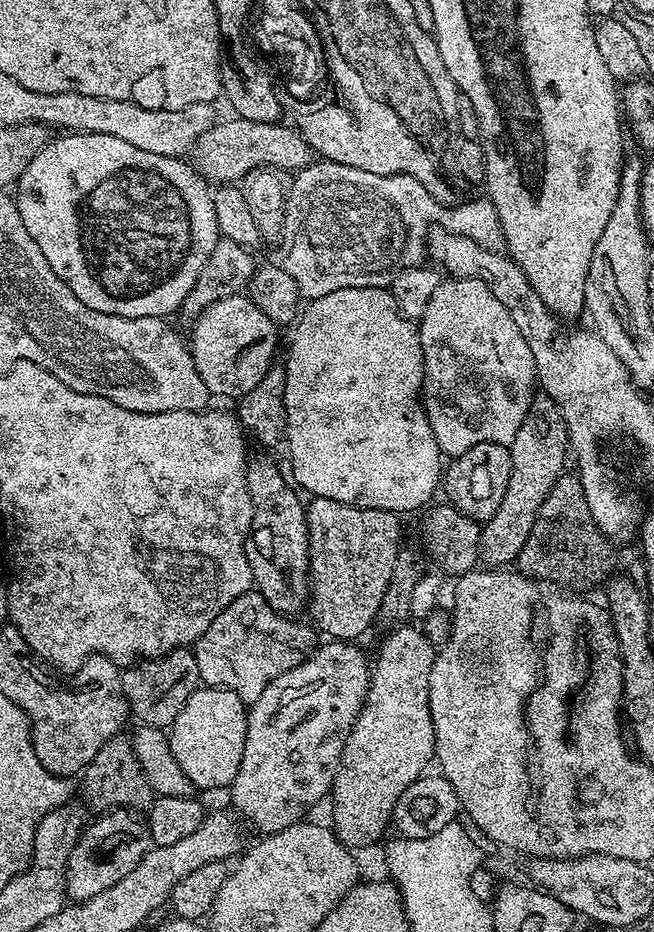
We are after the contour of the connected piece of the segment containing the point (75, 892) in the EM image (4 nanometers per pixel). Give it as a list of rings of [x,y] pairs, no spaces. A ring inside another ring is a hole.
[[[108,810],[105,816],[98,817],[89,828],[87,825],[81,831],[66,870],[66,896],[69,901],[79,902],[94,898],[96,894],[121,881],[142,861],[153,843],[147,823],[136,816],[139,815],[132,810]]]

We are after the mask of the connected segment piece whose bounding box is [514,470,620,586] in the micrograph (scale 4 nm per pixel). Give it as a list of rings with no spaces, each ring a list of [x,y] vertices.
[[[568,470],[558,478],[558,482],[554,482],[550,494],[546,494],[546,502],[542,502],[538,518],[534,518],[530,538],[526,538],[526,546],[522,546],[514,564],[524,575],[533,578],[548,578],[552,572],[550,580],[553,585],[568,586],[575,578],[580,563],[593,563],[592,568],[598,575],[611,577],[617,571],[616,563],[620,560],[616,548],[617,545],[598,530],[590,514],[590,506],[586,506],[586,494],[579,475]]]

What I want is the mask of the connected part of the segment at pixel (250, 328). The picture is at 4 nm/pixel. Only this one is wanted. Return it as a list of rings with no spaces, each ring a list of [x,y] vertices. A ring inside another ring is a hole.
[[[251,295],[222,298],[214,302],[214,306],[206,306],[206,310],[202,310],[202,314],[191,321],[190,328],[194,366],[198,366],[198,374],[202,374],[202,382],[206,382],[213,397],[239,398],[250,394],[250,390],[254,390],[254,386],[266,378],[277,359],[277,325],[266,318],[264,311],[252,301]]]

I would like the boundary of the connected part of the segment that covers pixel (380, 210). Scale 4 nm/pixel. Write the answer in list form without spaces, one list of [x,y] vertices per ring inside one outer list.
[[[313,162],[309,164],[307,168],[302,168],[299,172],[295,173],[292,189],[288,195],[284,238],[282,241],[282,249],[284,248],[282,266],[286,270],[286,274],[290,274],[290,278],[294,278],[294,282],[298,282],[298,290],[300,291],[301,297],[308,302],[322,298],[326,294],[334,294],[334,290],[346,290],[347,288],[388,288],[399,272],[407,268],[421,267],[421,265],[425,263],[428,234],[430,229],[436,225],[446,229],[447,232],[462,234],[466,238],[470,238],[474,242],[478,242],[487,248],[499,249],[504,242],[502,226],[498,222],[498,214],[494,210],[491,200],[487,198],[481,198],[481,200],[471,200],[471,198],[468,198],[459,204],[445,206],[439,204],[436,199],[429,194],[426,190],[426,186],[422,186],[422,182],[418,182],[406,174],[383,176],[382,174],[370,174],[366,170],[354,170],[354,166],[342,166],[341,164],[333,164],[331,162]]]

